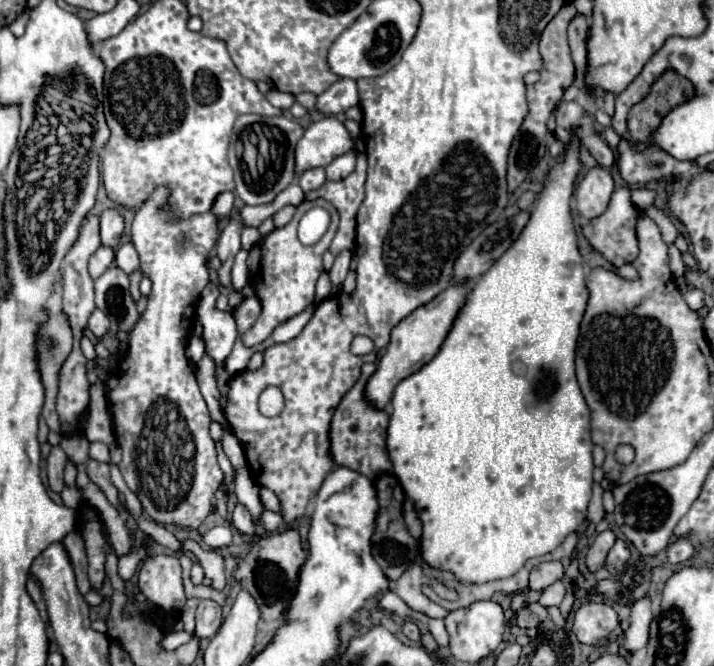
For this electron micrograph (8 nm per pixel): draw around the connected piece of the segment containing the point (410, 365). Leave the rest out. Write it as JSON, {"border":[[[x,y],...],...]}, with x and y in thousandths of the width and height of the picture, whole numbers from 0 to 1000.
{"border":[[[633,426],[622,438],[616,438],[602,456],[594,456],[591,462],[583,462],[574,474],[569,474],[569,480],[563,480],[549,495],[546,517],[543,517],[541,529],[535,532],[535,538],[529,541],[527,559],[513,574],[510,598],[518,610],[524,610],[527,616],[538,616],[546,604],[546,595],[549,595],[555,577],[560,571],[566,571],[569,565],[585,559],[594,547],[599,547],[611,535],[611,529],[619,520],[619,514],[622,514],[622,508],[625,508],[625,502],[633,489],[633,480],[639,477],[650,450],[653,450],[653,429]]]}

